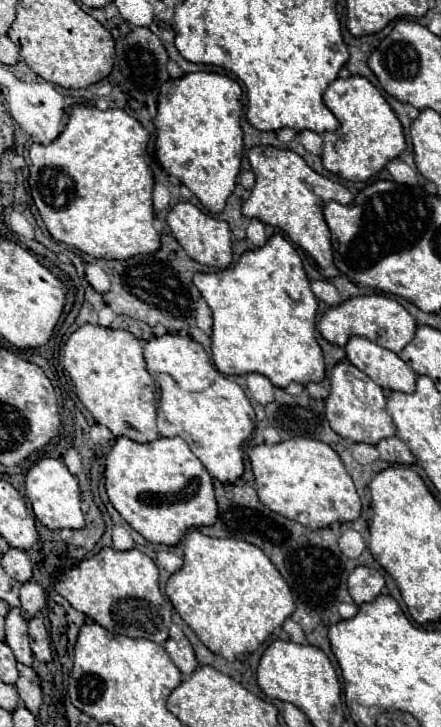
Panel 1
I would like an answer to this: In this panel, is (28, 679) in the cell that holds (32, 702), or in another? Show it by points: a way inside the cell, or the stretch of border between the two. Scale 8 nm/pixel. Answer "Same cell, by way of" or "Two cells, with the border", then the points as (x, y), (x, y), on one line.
Same cell, by way of (26, 691)

